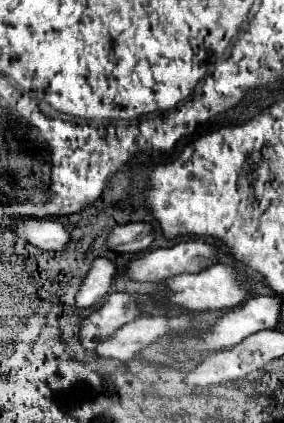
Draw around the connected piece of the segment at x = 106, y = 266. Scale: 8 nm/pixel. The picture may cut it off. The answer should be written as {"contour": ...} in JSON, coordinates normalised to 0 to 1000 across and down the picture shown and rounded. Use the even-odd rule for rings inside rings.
{"contour":[[[338,610],[303,657],[289,662],[282,686],[268,690],[268,728],[317,728],[352,719],[387,686],[401,648],[401,624],[380,610]]]}

